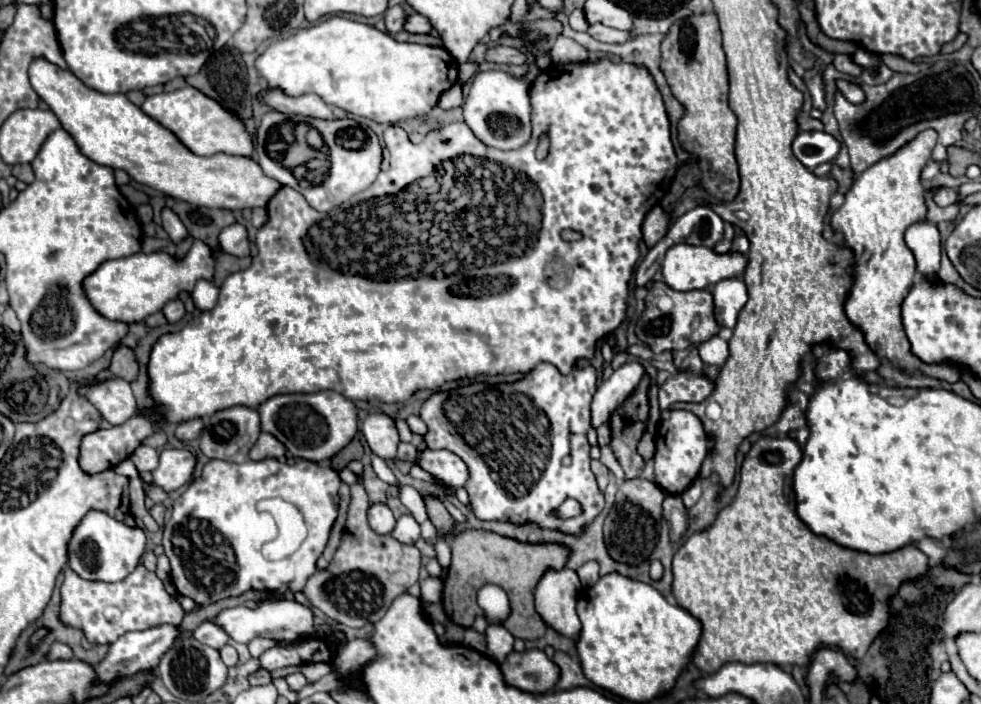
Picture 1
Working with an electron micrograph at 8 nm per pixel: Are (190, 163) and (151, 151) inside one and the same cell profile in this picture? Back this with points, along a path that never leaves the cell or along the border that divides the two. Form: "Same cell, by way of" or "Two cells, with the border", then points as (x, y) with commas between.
Same cell, by way of (172, 158)

